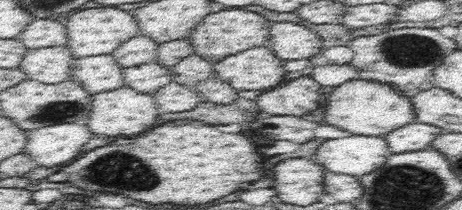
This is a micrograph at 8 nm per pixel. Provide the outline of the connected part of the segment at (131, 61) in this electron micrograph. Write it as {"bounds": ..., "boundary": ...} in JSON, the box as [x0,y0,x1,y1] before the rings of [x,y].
{"bounds":[112,33,159,67],"boundary":[[[139,33],[133,39],[124,41],[112,54],[121,67],[133,67],[155,61],[158,45],[159,43]]]}

